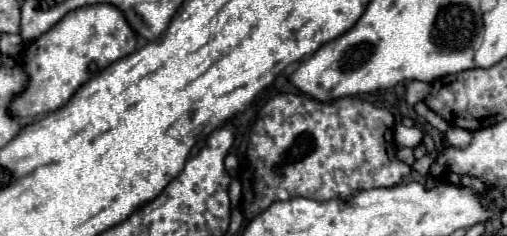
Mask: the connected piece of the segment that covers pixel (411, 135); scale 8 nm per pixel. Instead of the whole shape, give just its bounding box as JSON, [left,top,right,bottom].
[394,124,424,148]

